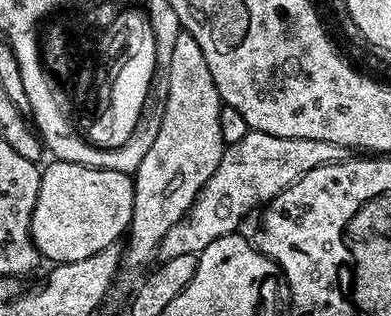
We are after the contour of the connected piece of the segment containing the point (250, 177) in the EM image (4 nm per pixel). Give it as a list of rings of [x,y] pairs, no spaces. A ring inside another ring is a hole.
[[[248,129],[243,139],[224,149],[221,164],[217,164],[217,172],[209,176],[187,214],[177,224],[173,224],[169,232],[165,232],[157,247],[158,257],[165,259],[199,255],[202,250],[209,248],[209,244],[213,244],[213,240],[236,233],[243,217],[255,205],[258,207],[270,202],[285,188],[292,186],[298,178],[305,176],[305,172],[325,164],[341,162],[348,154],[348,147],[333,144],[329,140],[269,136],[269,132]]]

